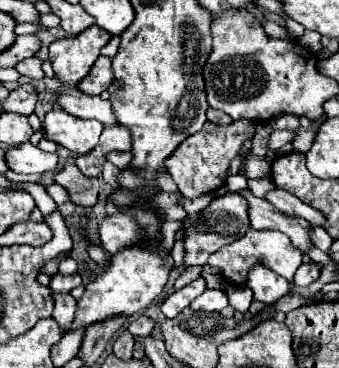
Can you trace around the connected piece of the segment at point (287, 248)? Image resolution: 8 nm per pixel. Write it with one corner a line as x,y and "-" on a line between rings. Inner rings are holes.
249,230
243,238
239,238
237,242
225,246
223,250
211,254
209,258
209,266
215,266
215,268
221,268
223,270
223,276
235,284
245,284
247,280
247,272
249,268
253,266
253,262
263,262
265,266
269,266
273,272
277,272
279,276
283,276
287,282
293,282
293,276
297,272
297,268
301,266
301,258
303,254
291,244
291,240
281,234
281,232
269,232
269,230
263,230
263,232
257,232
257,230

